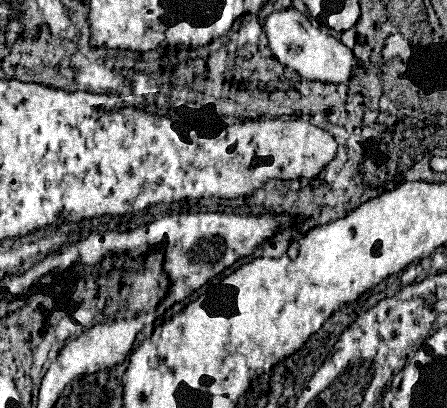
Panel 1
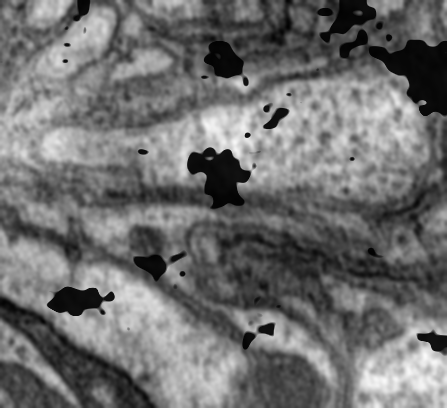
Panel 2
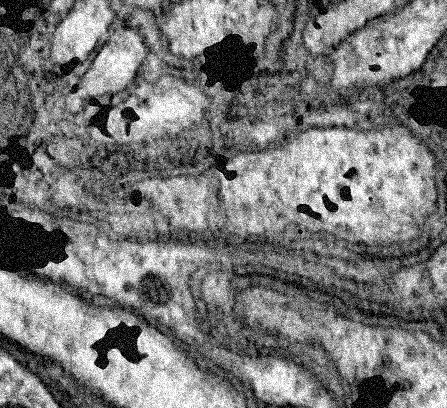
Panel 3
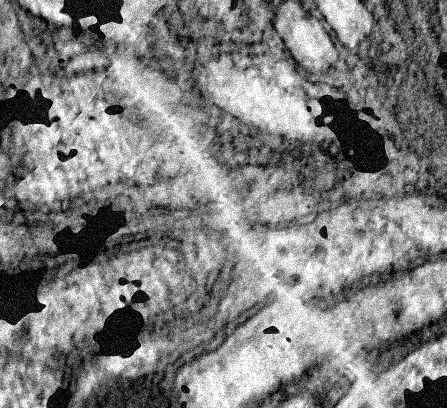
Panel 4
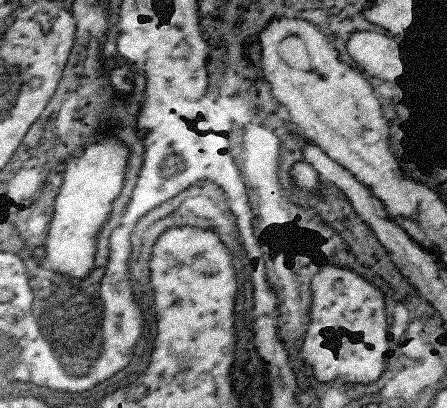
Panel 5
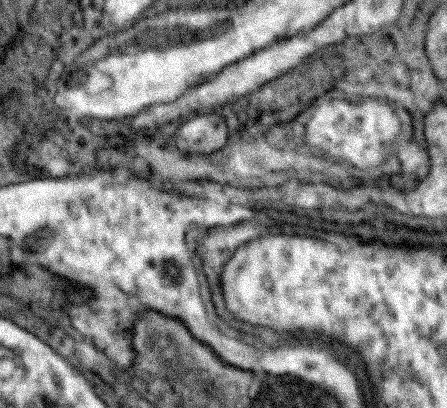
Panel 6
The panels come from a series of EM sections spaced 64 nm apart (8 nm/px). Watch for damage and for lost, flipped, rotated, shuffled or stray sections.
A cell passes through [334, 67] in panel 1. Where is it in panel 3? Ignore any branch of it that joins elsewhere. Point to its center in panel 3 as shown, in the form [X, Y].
[116, 65]

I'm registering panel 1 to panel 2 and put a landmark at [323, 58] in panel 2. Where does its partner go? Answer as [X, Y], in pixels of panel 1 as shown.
[58, 79]

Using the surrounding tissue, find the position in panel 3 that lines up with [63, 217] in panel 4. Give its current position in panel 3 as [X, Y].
[351, 248]

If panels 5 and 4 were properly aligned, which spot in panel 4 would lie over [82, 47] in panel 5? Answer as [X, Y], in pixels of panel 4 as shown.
[418, 337]

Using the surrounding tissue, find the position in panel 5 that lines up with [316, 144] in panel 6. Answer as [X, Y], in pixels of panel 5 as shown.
[324, 294]

